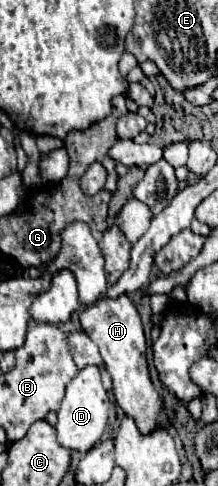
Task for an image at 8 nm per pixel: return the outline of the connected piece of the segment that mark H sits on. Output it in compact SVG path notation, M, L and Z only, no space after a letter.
M127 295L113 299L113 301L109 301L105 297L103 301L87 307L79 315L79 319L81 319L83 331L99 347L103 365L113 379L113 395L115 395L117 405L123 409L123 413L127 417L131 417L135 421L139 431L143 435L149 435L155 429L167 427L167 423L177 419L177 413L167 407L165 399L155 391L153 381L149 377L149 363L145 359L147 339L145 339L145 333L143 333L139 313L137 313L135 305L131 303L131 299Z

